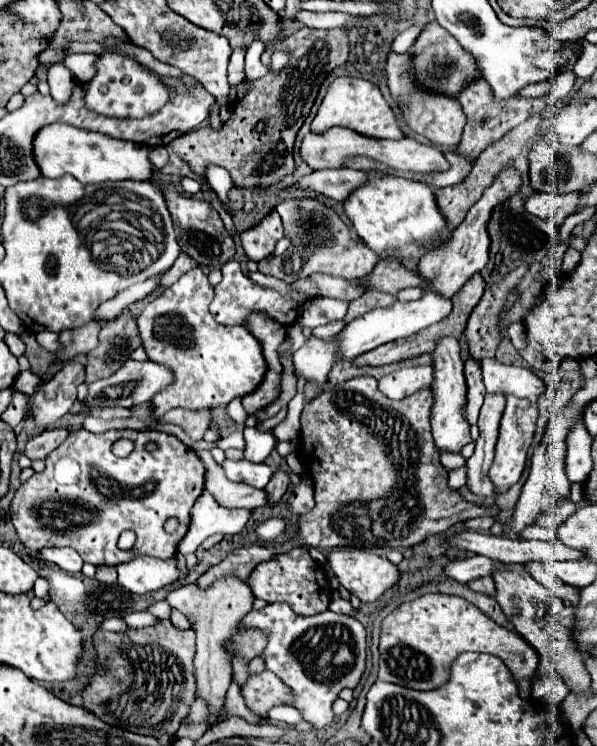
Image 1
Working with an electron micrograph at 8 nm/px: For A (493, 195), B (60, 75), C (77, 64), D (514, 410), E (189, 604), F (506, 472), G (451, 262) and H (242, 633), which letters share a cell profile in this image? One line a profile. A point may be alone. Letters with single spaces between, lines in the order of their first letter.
A G
B
C
D F
E
H

